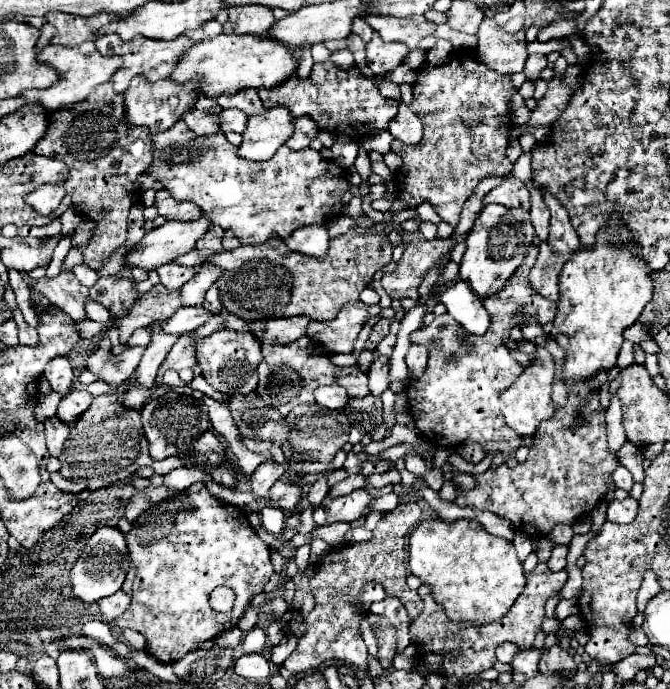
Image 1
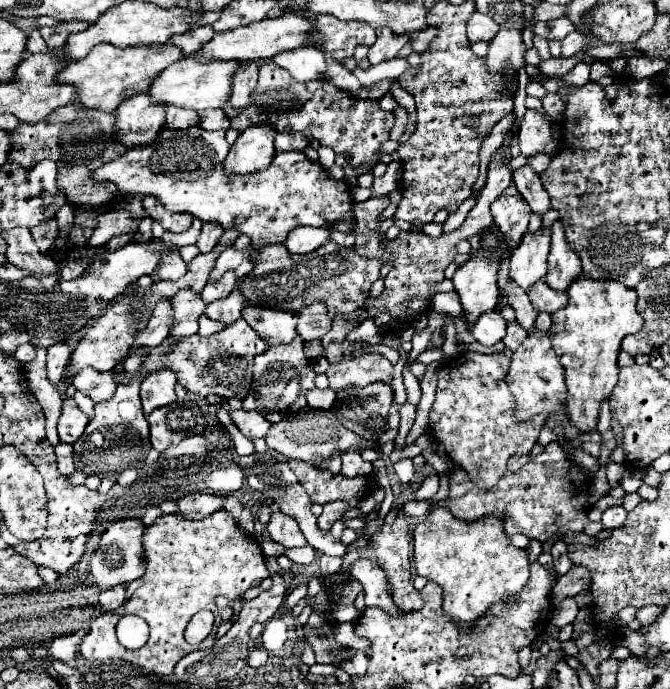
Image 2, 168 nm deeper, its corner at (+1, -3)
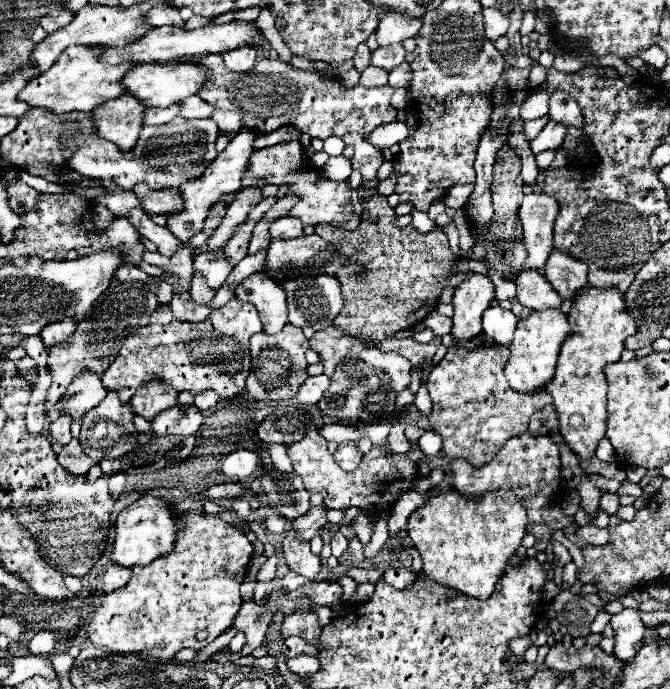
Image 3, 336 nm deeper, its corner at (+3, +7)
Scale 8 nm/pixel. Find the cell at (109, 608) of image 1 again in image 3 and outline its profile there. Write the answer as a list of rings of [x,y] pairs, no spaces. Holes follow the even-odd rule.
[[[110,565],[110,569],[104,573],[104,593],[116,591],[124,587],[130,579],[130,569],[122,569],[118,565]]]

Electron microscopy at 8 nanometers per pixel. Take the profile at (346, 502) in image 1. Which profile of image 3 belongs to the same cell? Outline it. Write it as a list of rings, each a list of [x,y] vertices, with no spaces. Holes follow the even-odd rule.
[[[312,507],[306,515],[294,521],[294,529],[304,541],[310,541],[328,523],[326,513],[328,513],[328,507]]]

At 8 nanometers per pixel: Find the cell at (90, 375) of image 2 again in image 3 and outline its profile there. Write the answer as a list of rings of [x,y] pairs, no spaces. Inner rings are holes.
[[[82,371],[62,395],[62,413],[70,413],[72,419],[78,419],[90,409],[94,409],[106,397],[106,393],[108,389],[102,385],[100,375],[92,371]]]

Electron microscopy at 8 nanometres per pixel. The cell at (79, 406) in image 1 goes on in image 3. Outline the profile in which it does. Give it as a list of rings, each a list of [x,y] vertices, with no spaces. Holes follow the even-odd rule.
[[[60,415],[60,417],[50,425],[50,435],[52,435],[58,443],[66,445],[66,443],[72,439],[72,435],[70,435],[70,425],[72,425],[72,417],[70,417],[70,415]]]

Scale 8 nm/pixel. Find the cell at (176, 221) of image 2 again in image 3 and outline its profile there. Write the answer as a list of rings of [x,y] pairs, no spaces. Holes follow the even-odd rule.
[[[162,189],[162,191],[148,191],[140,199],[142,209],[148,215],[170,215],[182,211],[182,195],[176,189]]]

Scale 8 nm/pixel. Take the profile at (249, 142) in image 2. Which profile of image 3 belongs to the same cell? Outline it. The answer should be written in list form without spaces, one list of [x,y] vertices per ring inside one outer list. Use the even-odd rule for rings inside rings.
[[[244,129],[240,133],[236,133],[232,137],[232,141],[228,143],[228,147],[218,153],[218,157],[212,161],[212,165],[194,181],[188,181],[186,185],[182,185],[180,193],[184,197],[184,209],[178,213],[178,215],[170,215],[168,217],[168,223],[166,227],[182,241],[182,243],[188,243],[188,239],[192,235],[196,235],[200,229],[202,229],[202,223],[206,219],[206,213],[210,209],[212,203],[216,203],[220,199],[222,193],[230,193],[230,191],[236,191],[240,189],[240,181],[244,177],[244,173],[248,171],[248,161],[250,157],[254,155],[254,141],[258,137],[258,131],[252,131],[252,129]]]

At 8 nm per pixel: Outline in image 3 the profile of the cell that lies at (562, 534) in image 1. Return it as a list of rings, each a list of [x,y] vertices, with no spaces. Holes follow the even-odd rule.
[[[596,525],[578,527],[576,535],[580,539],[584,539],[586,543],[592,543],[592,545],[604,545],[604,543],[608,543],[608,529],[600,529]]]

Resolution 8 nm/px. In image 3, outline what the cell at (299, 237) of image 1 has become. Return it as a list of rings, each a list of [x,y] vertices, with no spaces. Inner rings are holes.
[[[282,217],[270,225],[270,235],[276,239],[296,239],[304,235],[304,225],[298,219]]]

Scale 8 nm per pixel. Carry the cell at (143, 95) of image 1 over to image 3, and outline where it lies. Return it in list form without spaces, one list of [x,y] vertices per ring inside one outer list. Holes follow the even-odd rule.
[[[122,95],[118,99],[106,101],[98,105],[98,109],[92,111],[96,129],[98,133],[116,143],[118,149],[134,149],[140,131],[144,127],[144,111],[146,107],[142,105],[140,99],[132,95]]]

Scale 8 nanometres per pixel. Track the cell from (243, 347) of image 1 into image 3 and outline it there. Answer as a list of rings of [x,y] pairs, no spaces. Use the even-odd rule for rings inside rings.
[[[240,299],[228,301],[226,307],[212,311],[200,323],[186,323],[173,316],[168,304],[159,304],[150,323],[126,337],[112,365],[104,371],[102,383],[118,393],[120,401],[130,401],[142,381],[162,379],[176,391],[198,395],[204,389],[214,389],[220,397],[230,399],[244,391],[250,373],[248,339],[262,331],[262,323],[254,305]]]

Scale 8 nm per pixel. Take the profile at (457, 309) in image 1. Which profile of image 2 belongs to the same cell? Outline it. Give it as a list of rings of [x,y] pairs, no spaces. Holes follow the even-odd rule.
[[[488,311],[480,315],[480,319],[472,325],[472,335],[482,343],[482,345],[494,345],[504,339],[506,335],[506,321],[498,311]]]

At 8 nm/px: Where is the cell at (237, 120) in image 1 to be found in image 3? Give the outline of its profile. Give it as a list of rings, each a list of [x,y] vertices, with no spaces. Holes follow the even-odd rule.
[[[194,95],[194,97],[188,97],[186,101],[182,101],[180,103],[182,105],[182,117],[186,117],[186,119],[208,119],[210,115],[212,115],[212,111],[214,111],[214,107],[212,105],[208,105],[204,99],[200,99],[198,95]]]

